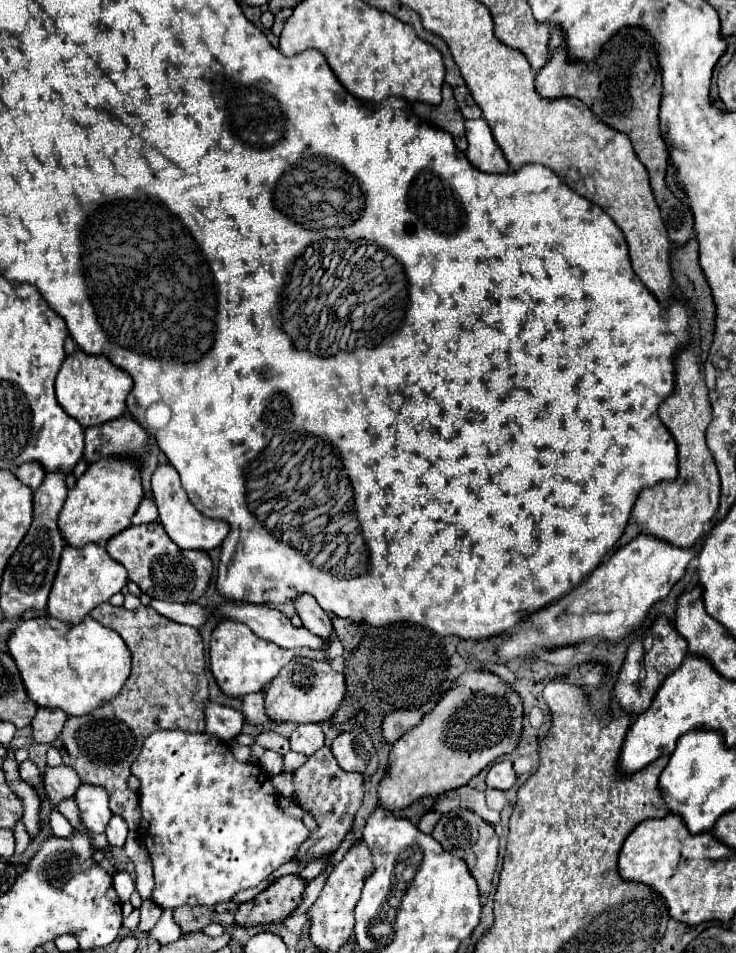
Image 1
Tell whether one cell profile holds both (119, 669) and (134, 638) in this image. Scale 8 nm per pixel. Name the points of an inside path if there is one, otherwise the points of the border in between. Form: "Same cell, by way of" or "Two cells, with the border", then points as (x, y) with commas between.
Two cells, with the border (104, 706), (105, 702), (112, 701), (113, 698), (117, 697), (117, 694), (121, 693), (131, 673), (132, 658), (130, 650), (119, 634), (99, 622)

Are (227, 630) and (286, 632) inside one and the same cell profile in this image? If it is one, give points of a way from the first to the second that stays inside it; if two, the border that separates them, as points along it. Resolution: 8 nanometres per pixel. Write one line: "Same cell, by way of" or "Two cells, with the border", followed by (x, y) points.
Two cells, with the border (222, 619), (246, 624), (261, 638), (274, 642), (277, 646), (290, 649)

